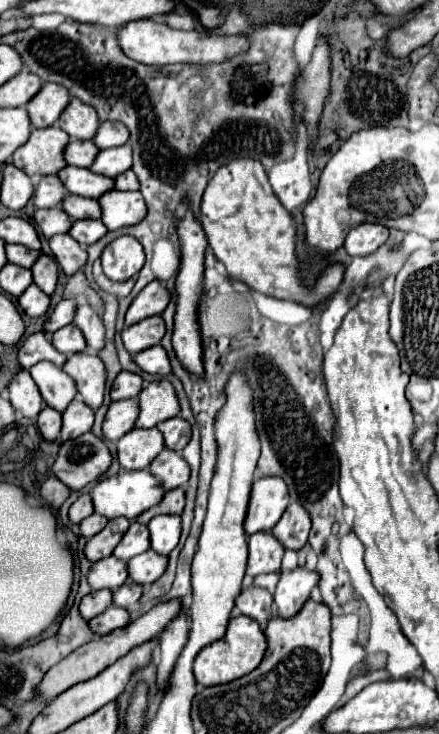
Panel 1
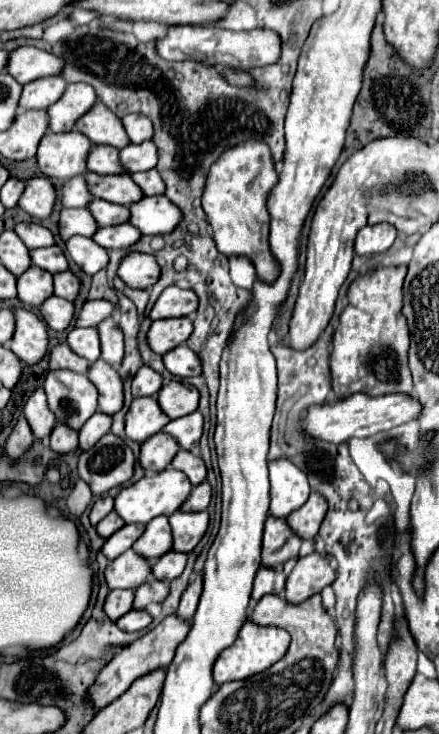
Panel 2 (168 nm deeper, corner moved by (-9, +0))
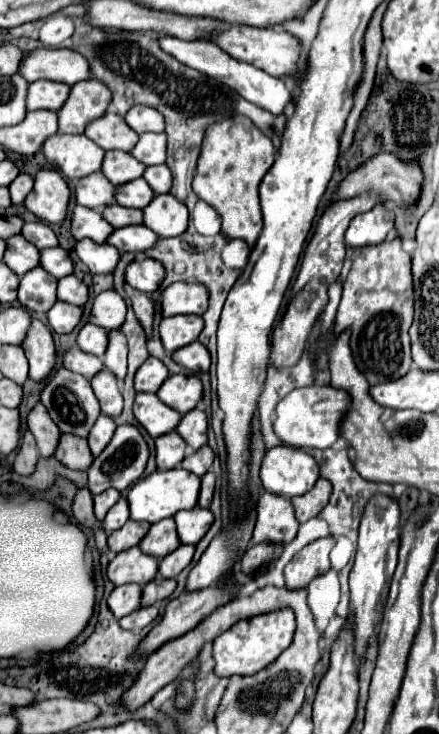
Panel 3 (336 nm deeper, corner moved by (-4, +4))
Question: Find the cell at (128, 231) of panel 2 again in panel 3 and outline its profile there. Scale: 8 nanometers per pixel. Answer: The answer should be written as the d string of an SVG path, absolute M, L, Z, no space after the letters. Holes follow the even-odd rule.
M143 224L117 228L107 238L107 244L115 246L119 252L145 252L145 248L151 248L155 242L157 234Z

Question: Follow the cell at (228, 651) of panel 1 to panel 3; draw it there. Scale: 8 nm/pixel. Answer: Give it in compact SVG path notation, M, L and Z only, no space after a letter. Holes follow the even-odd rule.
M279 610L263 616L255 616L251 620L241 620L233 624L229 630L225 630L221 636L213 642L213 660L215 660L215 676L229 678L229 676L247 676L255 674L277 656L289 648L295 632L295 616L291 610Z

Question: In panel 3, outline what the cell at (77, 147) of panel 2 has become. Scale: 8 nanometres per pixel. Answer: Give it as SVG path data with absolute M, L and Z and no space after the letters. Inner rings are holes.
M55 134L43 142L43 154L65 178L77 180L101 168L105 150L83 134Z

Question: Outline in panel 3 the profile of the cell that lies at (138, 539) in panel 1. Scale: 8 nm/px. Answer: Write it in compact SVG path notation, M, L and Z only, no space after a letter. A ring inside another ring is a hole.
M161 520L149 528L149 532L143 536L139 548L155 558L163 558L169 552L173 552L179 546L179 536L175 530L173 520Z

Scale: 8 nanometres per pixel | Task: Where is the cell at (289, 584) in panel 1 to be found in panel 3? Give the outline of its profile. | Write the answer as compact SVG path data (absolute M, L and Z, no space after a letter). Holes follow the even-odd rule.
M325 536L301 548L285 566L285 588L289 590L307 588L313 578L325 574L331 568L329 552L333 550L333 546L335 538Z

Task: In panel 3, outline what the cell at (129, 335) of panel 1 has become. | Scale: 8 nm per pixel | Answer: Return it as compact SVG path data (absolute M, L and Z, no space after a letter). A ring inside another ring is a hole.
M185 314L185 316L171 316L163 318L159 324L159 336L167 354L173 354L177 348L187 346L189 342L197 340L201 332L201 316Z

